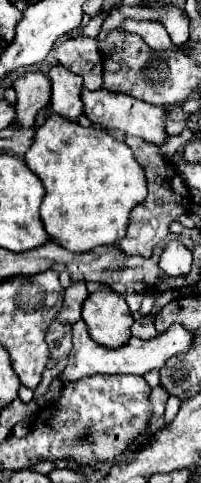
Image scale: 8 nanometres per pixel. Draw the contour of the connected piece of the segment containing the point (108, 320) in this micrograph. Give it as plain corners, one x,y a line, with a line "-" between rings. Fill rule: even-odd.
109,286
93,292
83,302
81,318
87,324
91,338
109,348
127,344
131,338
131,324
135,322
123,296

